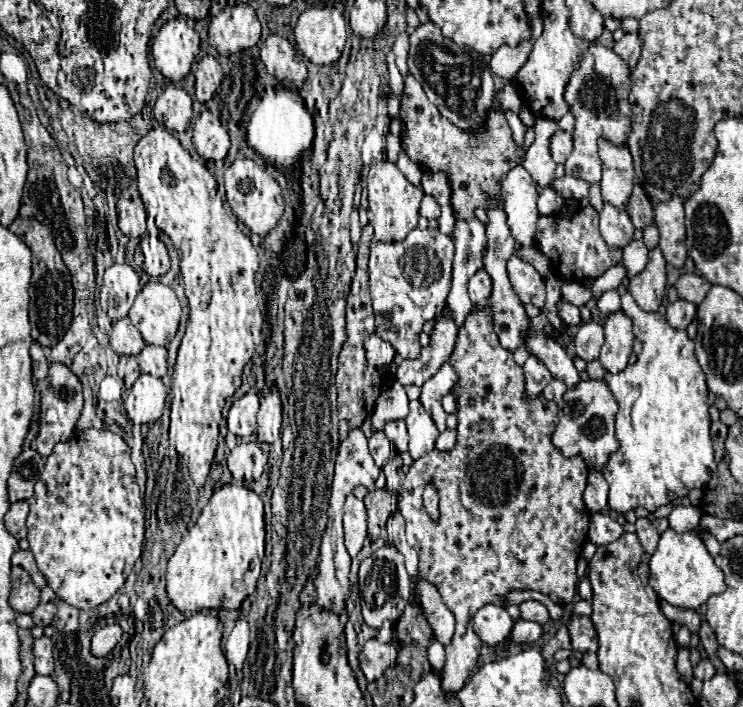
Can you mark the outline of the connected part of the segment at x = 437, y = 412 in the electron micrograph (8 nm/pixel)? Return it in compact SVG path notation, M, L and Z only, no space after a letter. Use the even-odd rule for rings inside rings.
M447 362L421 388L421 398L419 400L421 400L423 408L431 414L431 418L437 424L439 432L445 430L445 418L447 418L441 400L443 400L443 396L447 396L447 394L453 392L457 380L459 380L459 376L455 374L455 370L451 368L451 364Z

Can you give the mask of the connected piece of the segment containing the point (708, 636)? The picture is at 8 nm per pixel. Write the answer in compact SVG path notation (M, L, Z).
M703 620L701 622L701 628L699 628L699 640L701 640L701 644L705 646L705 650L707 650L707 654L709 654L709 660L713 662L713 666L717 668L717 672L727 672L725 670L725 666L719 662L719 658L715 656L715 652L717 652L717 638L715 638L715 632L713 632L713 628Z

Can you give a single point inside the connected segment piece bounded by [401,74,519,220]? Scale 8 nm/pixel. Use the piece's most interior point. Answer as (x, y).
(476, 162)

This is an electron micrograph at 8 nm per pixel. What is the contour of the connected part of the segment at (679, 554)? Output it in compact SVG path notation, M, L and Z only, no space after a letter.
M673 530L663 532L659 546L651 556L649 568L651 568L649 586L657 592L661 600L669 602L671 606L695 610L713 594L719 594L725 588L723 572L713 564L713 558L709 556L705 544L693 532L683 534L677 534Z

